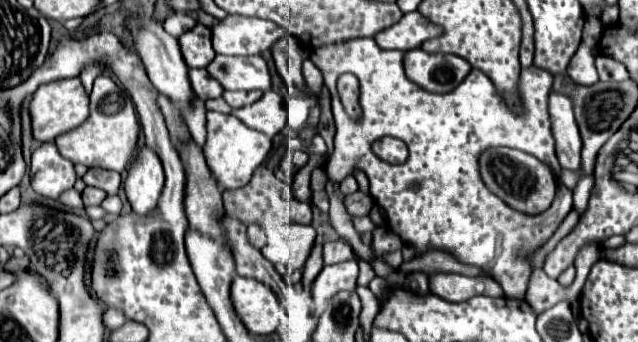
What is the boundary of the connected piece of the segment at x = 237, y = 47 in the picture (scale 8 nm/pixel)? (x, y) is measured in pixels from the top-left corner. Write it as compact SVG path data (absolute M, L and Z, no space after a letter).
M226 16L212 30L212 46L216 54L246 56L270 50L274 42L286 36L286 30L270 20Z

